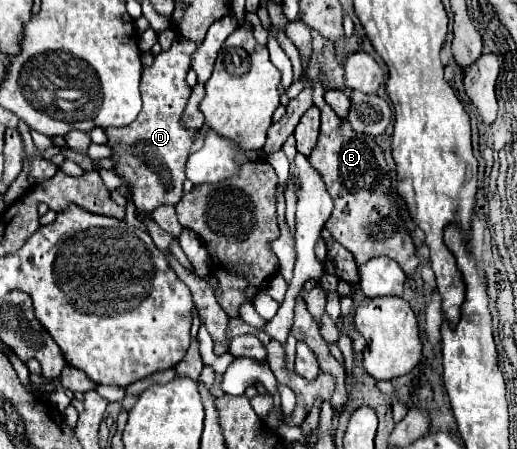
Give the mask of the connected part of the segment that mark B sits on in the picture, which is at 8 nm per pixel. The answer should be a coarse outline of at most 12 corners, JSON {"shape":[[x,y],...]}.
{"shape":[[313,85],[309,155],[335,209],[327,229],[357,265],[419,265],[383,151]]}

